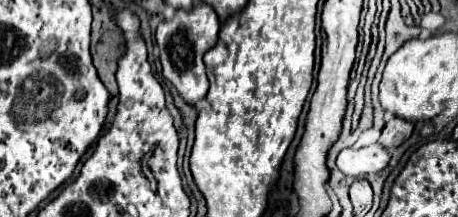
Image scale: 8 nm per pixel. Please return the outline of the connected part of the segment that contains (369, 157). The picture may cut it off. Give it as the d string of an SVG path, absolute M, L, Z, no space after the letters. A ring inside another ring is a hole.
M369 145L363 149L343 149L337 157L337 167L349 177L363 177L369 173L379 173L387 167L391 155L381 145Z

